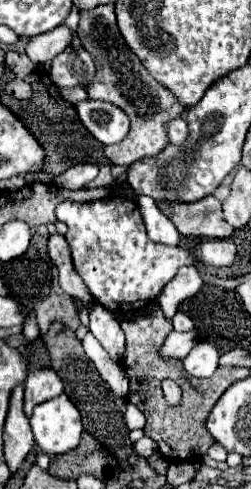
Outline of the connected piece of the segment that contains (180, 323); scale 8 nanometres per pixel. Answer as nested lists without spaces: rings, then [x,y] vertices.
[[[178,312],[178,314],[174,316],[172,324],[174,324],[174,330],[182,330],[182,332],[194,330],[194,324],[192,324],[192,320],[190,320],[186,314],[182,314],[182,312]]]

